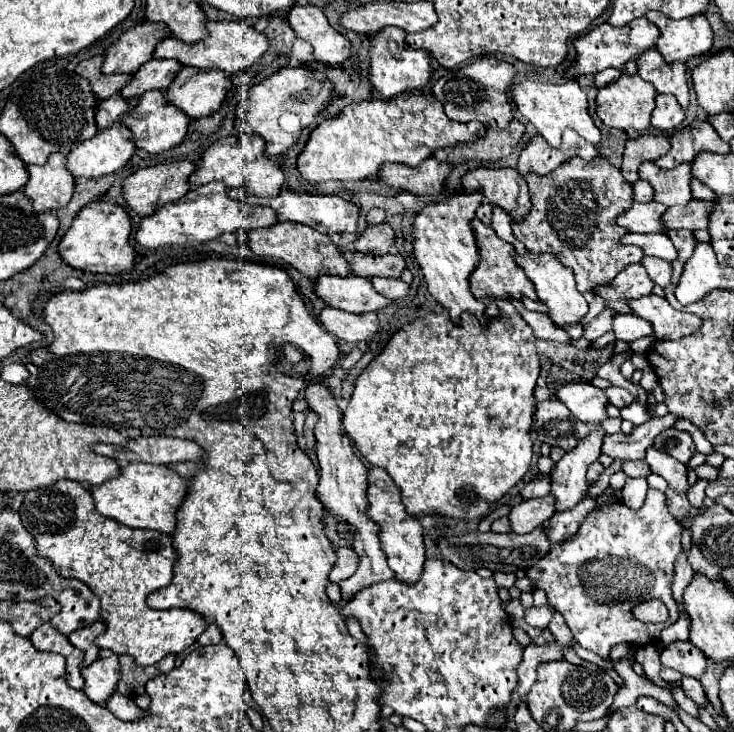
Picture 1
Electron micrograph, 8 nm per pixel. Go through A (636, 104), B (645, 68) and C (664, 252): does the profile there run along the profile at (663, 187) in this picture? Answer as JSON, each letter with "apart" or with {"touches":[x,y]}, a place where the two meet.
{"A":"apart","B":"apart","C":"apart"}

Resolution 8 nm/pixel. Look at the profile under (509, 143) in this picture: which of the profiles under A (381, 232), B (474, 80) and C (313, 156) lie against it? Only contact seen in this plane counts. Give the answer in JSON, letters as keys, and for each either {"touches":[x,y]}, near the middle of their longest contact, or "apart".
{"A":"apart","B":{"touches":[498,125]},"C":{"touches":[460,144]}}

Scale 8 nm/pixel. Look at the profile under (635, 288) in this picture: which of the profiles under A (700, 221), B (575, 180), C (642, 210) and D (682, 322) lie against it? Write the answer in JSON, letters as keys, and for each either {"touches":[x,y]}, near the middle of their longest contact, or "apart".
{"A":"apart","B":{"touches":[615,275]},"C":"apart","D":{"touches":[642,296]}}

